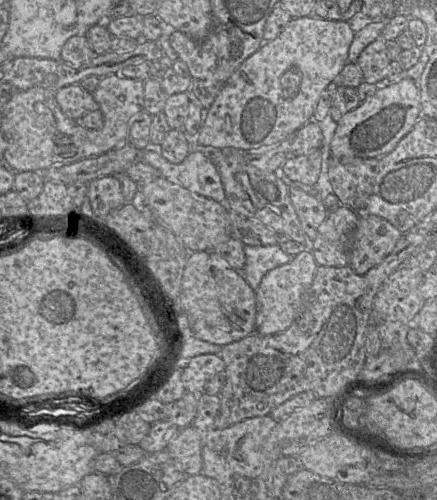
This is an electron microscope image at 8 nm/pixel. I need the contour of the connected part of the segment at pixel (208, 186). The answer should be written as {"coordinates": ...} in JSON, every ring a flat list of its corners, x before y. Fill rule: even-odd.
{"coordinates":[[149,147,147,149,140,149,138,163,147,163,156,169,161,177,193,193,212,199,218,203,225,203,226,201,225,191,217,165,211,158,201,152,191,151,183,162,173,164,160,154,158,148]]}

